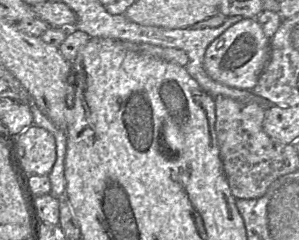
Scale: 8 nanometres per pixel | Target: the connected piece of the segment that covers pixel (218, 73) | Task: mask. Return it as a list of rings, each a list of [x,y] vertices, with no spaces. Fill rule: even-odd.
[[[242,18],[206,49],[203,67],[207,75],[222,84],[251,91],[270,58],[271,38],[268,38],[256,19]]]

